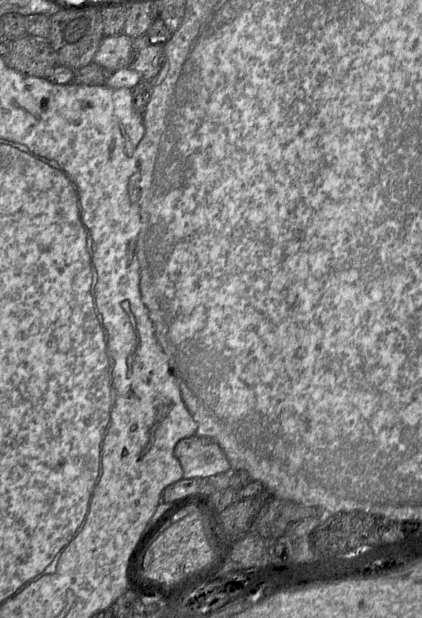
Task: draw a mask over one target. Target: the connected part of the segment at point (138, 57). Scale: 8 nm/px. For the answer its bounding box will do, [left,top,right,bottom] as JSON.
[128,34,164,80]

